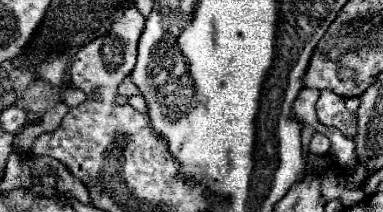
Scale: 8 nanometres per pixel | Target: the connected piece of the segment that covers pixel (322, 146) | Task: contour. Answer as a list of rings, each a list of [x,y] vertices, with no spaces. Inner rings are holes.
[[[314,134],[310,140],[310,152],[312,154],[328,154],[330,150],[330,140],[322,134]]]

